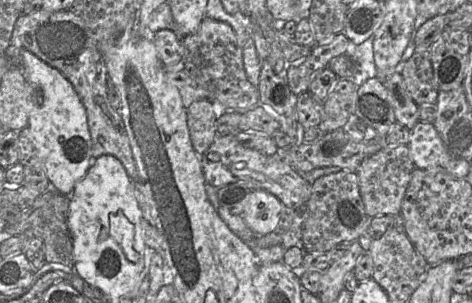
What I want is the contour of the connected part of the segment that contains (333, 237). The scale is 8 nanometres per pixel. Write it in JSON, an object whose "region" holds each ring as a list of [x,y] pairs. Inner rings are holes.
{"region":[[[341,170],[321,176],[312,183],[311,195],[304,208],[301,246],[305,251],[326,252],[340,242],[356,241],[371,219],[364,208],[356,171]]]}

